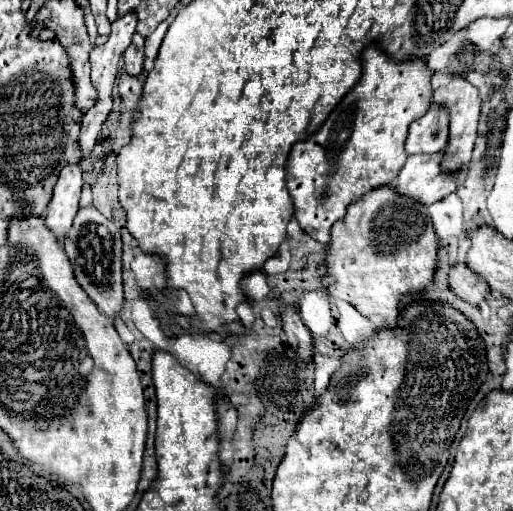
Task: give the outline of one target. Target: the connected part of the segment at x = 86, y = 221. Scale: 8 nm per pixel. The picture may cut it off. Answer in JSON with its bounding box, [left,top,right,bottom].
[65,207,125,319]

